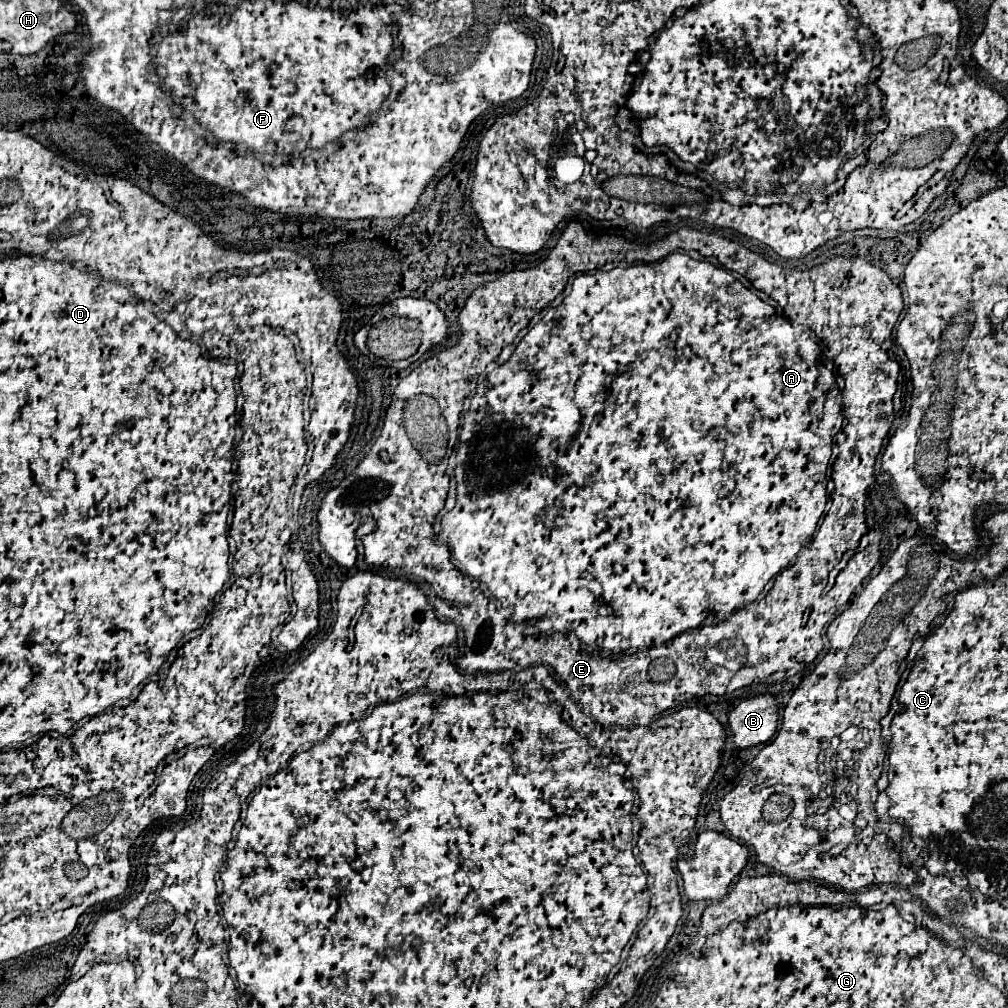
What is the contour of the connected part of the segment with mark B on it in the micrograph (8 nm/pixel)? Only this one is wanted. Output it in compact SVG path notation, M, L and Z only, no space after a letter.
M769 694L743 700L729 714L729 730L737 748L769 742L777 730L777 700Z

